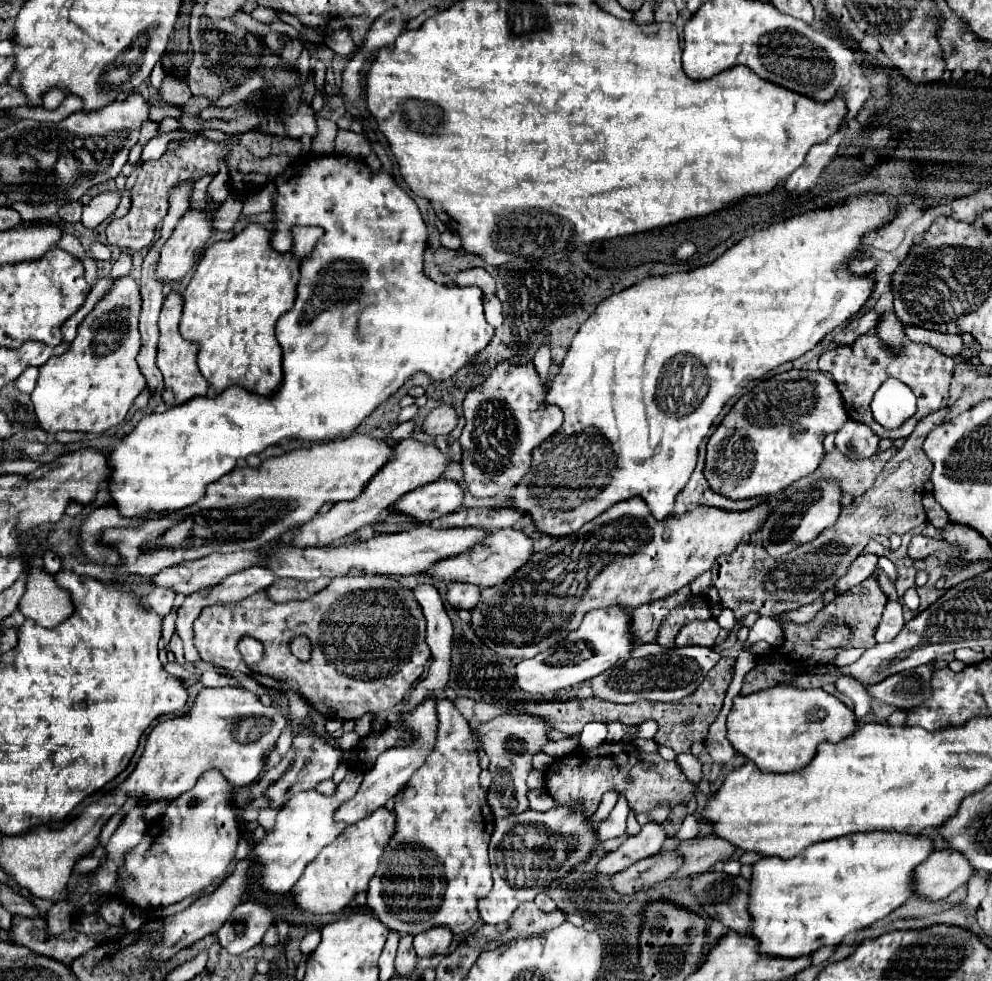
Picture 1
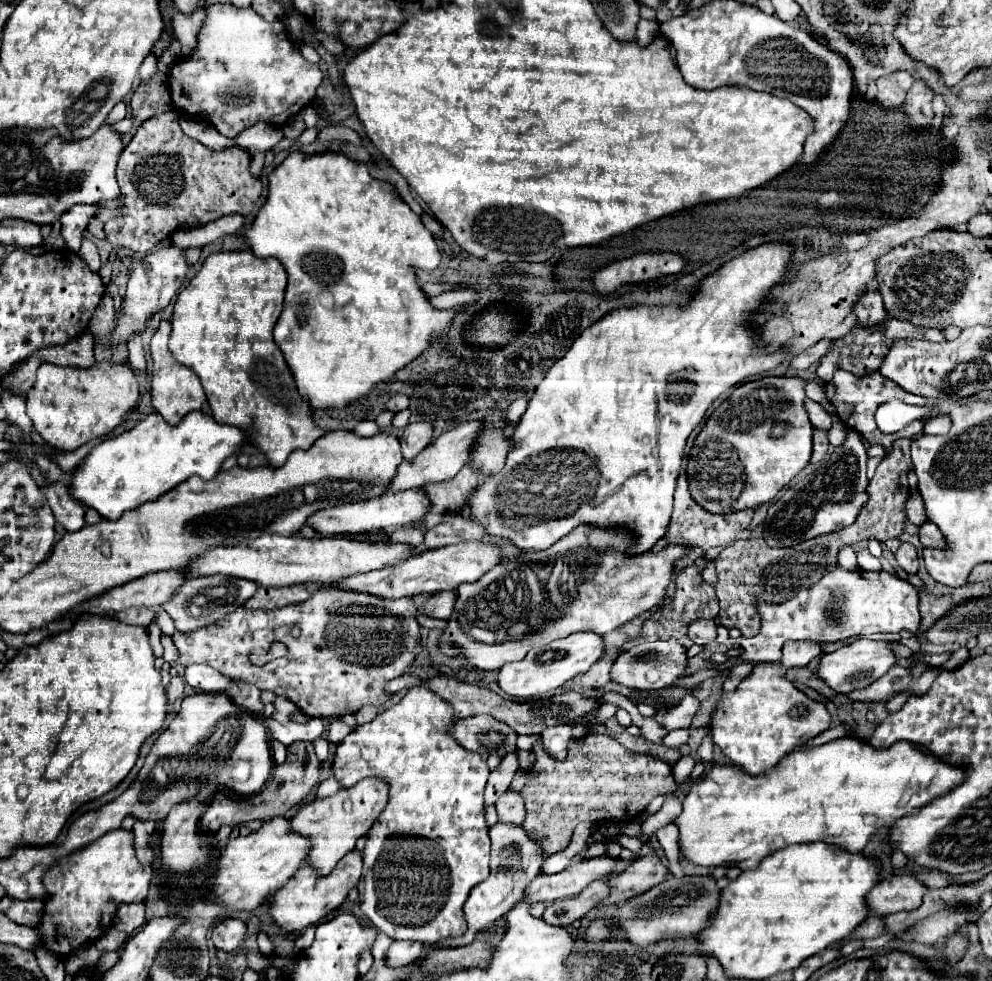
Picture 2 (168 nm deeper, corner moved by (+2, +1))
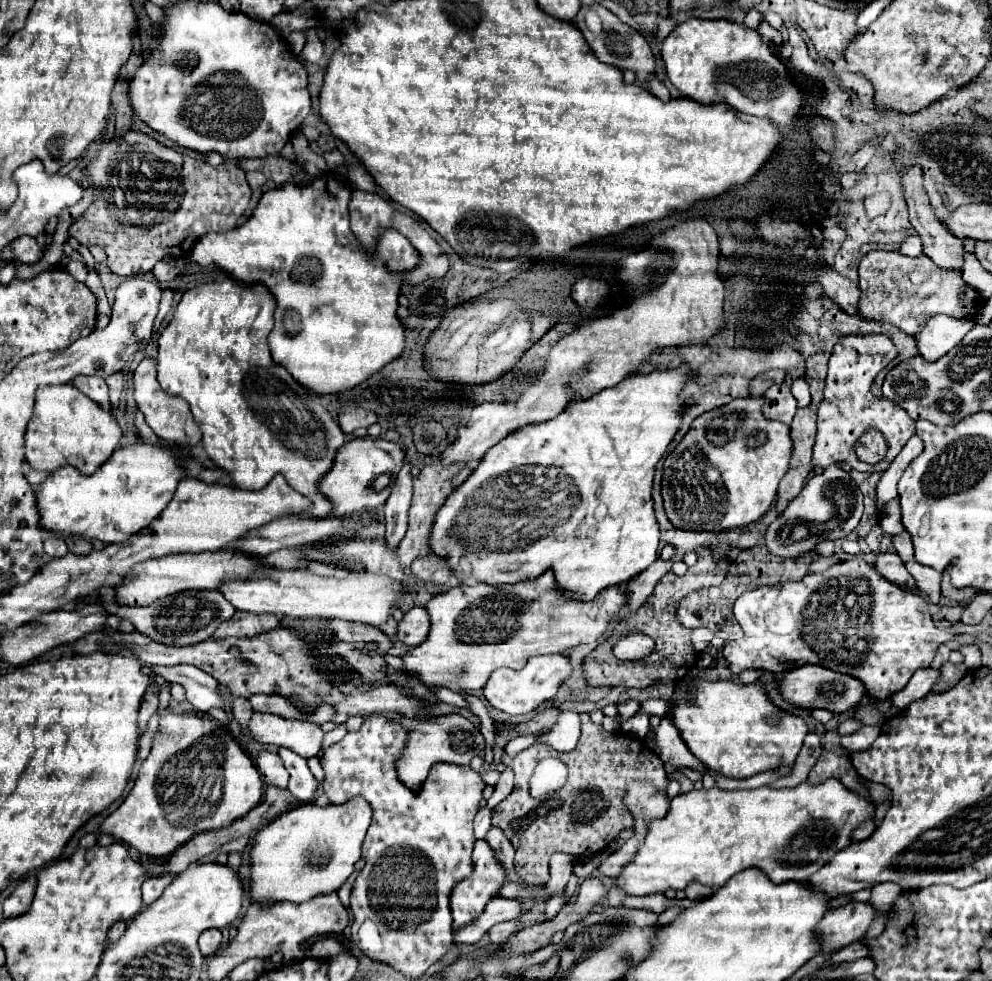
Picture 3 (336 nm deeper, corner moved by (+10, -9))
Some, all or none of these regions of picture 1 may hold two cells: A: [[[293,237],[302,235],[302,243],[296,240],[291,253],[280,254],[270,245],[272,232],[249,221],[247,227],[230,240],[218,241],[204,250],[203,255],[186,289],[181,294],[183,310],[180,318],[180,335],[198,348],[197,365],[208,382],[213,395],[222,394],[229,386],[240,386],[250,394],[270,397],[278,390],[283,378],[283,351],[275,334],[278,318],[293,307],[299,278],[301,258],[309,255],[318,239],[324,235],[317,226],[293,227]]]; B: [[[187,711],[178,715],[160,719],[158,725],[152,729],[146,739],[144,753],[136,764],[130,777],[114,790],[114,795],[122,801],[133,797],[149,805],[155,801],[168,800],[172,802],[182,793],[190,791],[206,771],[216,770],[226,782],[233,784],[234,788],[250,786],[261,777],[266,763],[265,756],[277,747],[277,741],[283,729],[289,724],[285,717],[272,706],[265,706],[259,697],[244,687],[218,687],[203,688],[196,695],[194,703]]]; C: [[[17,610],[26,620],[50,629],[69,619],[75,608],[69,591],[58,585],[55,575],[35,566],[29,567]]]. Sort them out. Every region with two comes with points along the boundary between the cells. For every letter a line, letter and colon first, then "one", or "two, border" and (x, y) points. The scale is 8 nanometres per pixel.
A: one
B: one
C: one

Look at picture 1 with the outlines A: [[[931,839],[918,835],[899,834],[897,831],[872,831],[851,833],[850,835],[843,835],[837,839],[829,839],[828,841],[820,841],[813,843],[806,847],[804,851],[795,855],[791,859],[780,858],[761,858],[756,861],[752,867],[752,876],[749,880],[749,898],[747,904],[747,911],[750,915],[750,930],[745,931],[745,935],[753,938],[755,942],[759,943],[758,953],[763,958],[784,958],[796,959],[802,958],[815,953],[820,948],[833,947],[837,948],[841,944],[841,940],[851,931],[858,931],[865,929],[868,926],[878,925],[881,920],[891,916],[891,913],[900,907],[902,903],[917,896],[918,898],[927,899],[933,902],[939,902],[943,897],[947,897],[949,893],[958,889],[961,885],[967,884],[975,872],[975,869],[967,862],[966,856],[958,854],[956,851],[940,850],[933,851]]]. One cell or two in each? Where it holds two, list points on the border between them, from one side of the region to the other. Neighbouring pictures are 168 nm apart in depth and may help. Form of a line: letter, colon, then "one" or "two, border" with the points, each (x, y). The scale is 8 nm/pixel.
A: two, border (933, 853), (922, 860), (911, 872), (912, 892), (915, 895)

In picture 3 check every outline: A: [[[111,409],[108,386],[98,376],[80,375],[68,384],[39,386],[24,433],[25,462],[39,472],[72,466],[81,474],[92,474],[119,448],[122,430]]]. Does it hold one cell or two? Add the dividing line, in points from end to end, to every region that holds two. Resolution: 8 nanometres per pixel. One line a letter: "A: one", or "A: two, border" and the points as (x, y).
A: two, border (70, 383), (80, 392), (87, 395), (99, 407), (110, 411)

